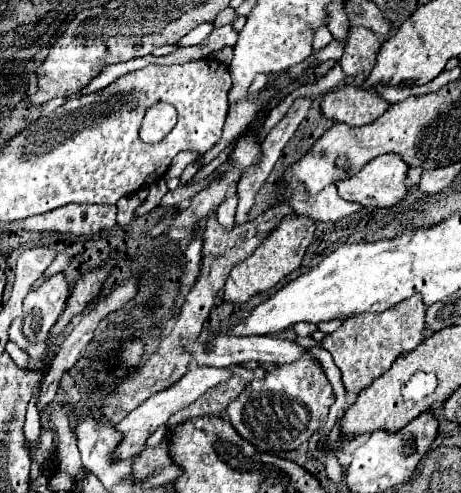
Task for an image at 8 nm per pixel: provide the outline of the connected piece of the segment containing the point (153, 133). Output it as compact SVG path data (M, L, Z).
M159 102L159 104L153 104L147 110L139 134L141 134L141 138L145 142L159 142L159 140L163 140L171 132L175 122L177 122L175 108L171 104Z

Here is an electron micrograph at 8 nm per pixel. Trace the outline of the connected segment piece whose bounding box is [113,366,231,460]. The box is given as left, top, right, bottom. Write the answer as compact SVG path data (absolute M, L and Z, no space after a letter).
M191 366L189 372L179 382L175 382L171 388L167 388L167 390L151 396L149 400L145 400L141 406L137 406L133 412L129 412L117 424L117 430L123 432L123 442L117 446L117 450L115 450L113 456L119 458L119 460L123 460L123 458L129 458L129 456L139 454L145 448L145 440L157 430L157 426L165 424L169 420L169 416L173 416L181 408L189 406L193 400L197 400L209 388L213 388L213 386L217 386L217 384L229 380L229 378L231 378L231 368L199 368L199 366Z

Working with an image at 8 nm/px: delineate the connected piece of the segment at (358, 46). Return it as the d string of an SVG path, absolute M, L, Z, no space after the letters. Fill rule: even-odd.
M351 28L347 46L345 46L345 54L341 58L341 68L347 76L361 76L367 78L367 74L373 68L375 56L381 48L379 38L367 30L367 28Z

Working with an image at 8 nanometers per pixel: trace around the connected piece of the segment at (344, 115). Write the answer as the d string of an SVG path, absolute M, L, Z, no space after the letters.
M359 86L337 88L335 92L323 96L321 110L327 118L345 122L349 126L365 126L375 122L391 104L385 102L377 92Z

